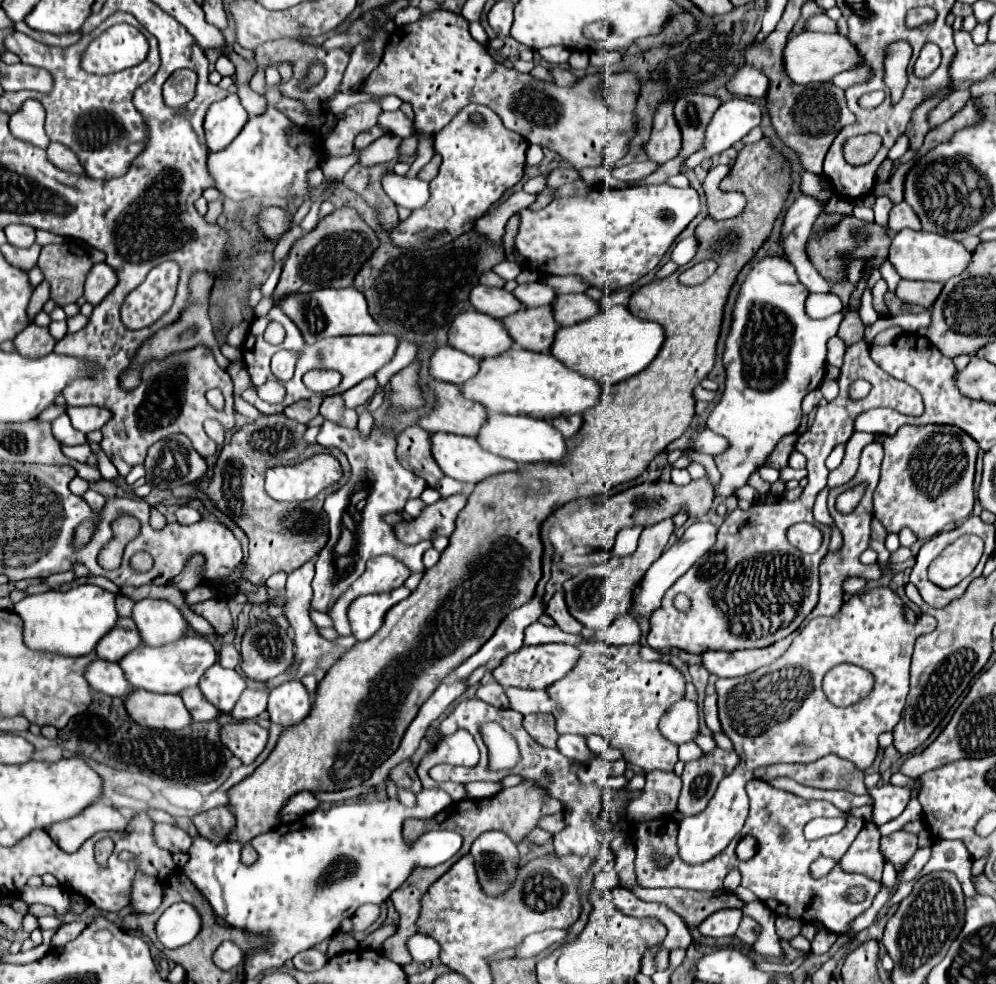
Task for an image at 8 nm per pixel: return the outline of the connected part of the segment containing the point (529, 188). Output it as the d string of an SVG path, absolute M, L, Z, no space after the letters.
M540 175L540 177L528 179L522 189L524 189L526 193L540 193L544 187L546 187L546 175Z

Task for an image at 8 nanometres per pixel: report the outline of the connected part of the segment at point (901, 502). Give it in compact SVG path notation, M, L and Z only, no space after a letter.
M904 425L892 437L884 439L884 461L880 483L874 493L874 517L886 527L888 533L900 533L908 527L920 541L944 531L952 523L964 521L974 507L974 465L978 445L954 425Z

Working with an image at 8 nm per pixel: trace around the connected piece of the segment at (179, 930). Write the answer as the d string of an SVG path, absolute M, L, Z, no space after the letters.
M176 903L168 907L156 923L158 941L166 949L176 949L190 943L201 929L201 926L197 926L195 913L196 909L188 903Z

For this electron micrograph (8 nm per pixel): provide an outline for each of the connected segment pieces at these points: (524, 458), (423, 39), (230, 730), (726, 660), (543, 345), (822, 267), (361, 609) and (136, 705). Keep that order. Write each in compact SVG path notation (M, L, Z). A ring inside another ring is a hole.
M490 415L476 439L490 453L512 459L516 463L538 463L538 461L558 463L568 453L564 435L552 423L524 415Z
M438 9L438 11L434 11L434 13L424 15L424 17L418 19L416 23L410 23L410 25L404 25L404 27L396 27L396 29L392 31L392 35L390 35L390 39L388 39L388 45L386 45L386 49L384 49L384 57L382 57L380 65L366 77L366 81L364 81L364 85L362 85L360 91L370 93L370 95L374 95L374 97L394 93L396 97L404 99L406 103L412 103L414 113L416 113L416 119L414 119L414 133L412 133L410 137L403 139L399 148L400 157L412 157L412 155L416 155L416 153L418 153L420 137L434 139L434 135L436 135L440 129L444 129L444 125L448 125L448 121L452 121L452 117L456 117L456 111L464 109L464 107L470 105L470 103L482 103L482 105L486 105L486 107L490 107L490 109L502 119L502 123L504 123L508 129L512 129L514 133L520 133L522 137L526 137L526 141L536 143L536 145L540 145L540 147L548 147L548 149L560 153L560 155L562 155L566 161L570 161L576 169L584 169L584 167L598 167L598 165L612 167L612 165L626 153L628 143L630 143L630 137L632 137L632 131L634 131L632 111L634 111L634 105L636 105L636 93L638 93L638 89L640 89L640 85L638 85L638 81L636 81L636 77L634 77L632 73L614 73L614 75L608 75L608 73L594 73L594 75L588 75L588 77L580 79L574 87L568 89L568 87L558 87L558 85L554 85L554 83L538 81L538 79L534 79L532 75L518 73L516 69L508 69L508 67L504 67L502 63L498 63L496 59L492 59L492 55L486 51L484 45L480 45L478 41L472 39L472 35L470 35L470 31L468 31L468 21L466 21L462 15L452 13L452 11L446 11L446 9Z
M228 723L222 727L222 743L244 763L250 765L268 743L268 729L258 723Z
M796 633L764 649L744 649L744 651L734 651L734 653L706 651L702 653L702 663L716 677L742 677L756 671L758 667L768 665L770 661L776 661L776 657L782 657L784 649L792 643L794 637Z
M550 305L524 309L520 313L504 317L502 323L518 347L536 353L550 353L550 347L560 329L560 323L554 319Z
M844 217L840 221L840 225L830 231L830 233L822 233L818 239L808 243L808 255L810 261L814 263L814 267L820 271L822 277L828 277L832 281L838 281L842 277L846 277L846 261L850 257L862 257L862 259L870 259L872 255L876 257L874 267L880 267L880 263L884 261L884 257L888 255L888 247L890 247L890 235L884 233L884 229L880 229L876 223L866 225L864 221L856 219L856 217ZM838 257L844 257L844 261L840 263Z
M398 587L388 593L358 597L348 609L348 619L350 619L354 637L358 641L370 639L380 629L386 611L390 607L394 607L398 601L406 599L408 595L410 595L410 591L406 587Z
M136 689L126 699L126 709L138 725L152 729L176 731L192 723L192 715L188 713L180 695L162 695Z

